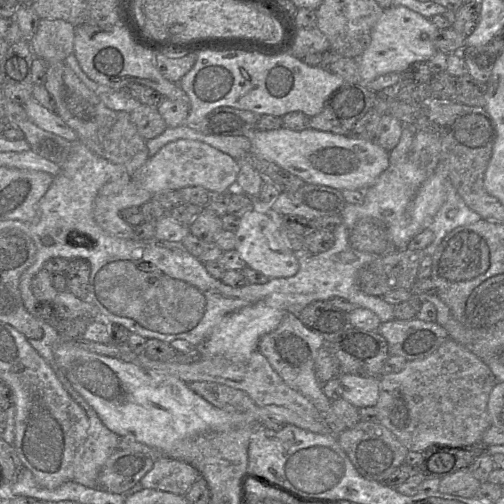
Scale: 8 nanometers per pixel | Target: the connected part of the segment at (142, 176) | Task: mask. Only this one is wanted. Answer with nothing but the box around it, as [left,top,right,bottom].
[132,139,240,195]

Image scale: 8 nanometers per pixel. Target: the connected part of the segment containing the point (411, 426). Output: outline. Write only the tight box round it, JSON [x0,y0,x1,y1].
[376,339,497,453]

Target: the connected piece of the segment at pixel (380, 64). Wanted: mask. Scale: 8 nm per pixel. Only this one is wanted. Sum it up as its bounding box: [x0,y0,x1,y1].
[357,5,437,83]

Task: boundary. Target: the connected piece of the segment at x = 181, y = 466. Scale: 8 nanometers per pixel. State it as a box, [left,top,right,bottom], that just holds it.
[140,456,200,496]

